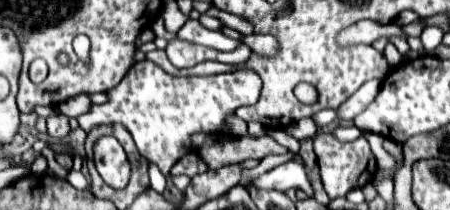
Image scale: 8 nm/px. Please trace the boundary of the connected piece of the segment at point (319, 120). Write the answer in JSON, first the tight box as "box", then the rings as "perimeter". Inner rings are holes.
{"box":[313,108,337,128],"perimeter":[[[330,108],[320,110],[318,113],[313,115],[313,120],[318,128],[323,128],[327,126],[336,118],[337,118],[336,110]]]}

